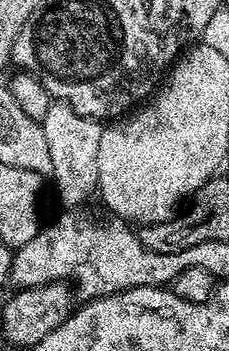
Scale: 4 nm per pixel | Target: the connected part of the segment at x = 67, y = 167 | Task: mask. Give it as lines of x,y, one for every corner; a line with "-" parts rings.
54,101
51,107
47,107
47,115
41,120
43,135
47,139
47,147
51,154
51,180
57,188
57,197
65,207
81,207
86,204
89,196
98,192
97,180
99,179
99,139
103,128
102,122
93,121
89,117
79,115
69,105
61,101

